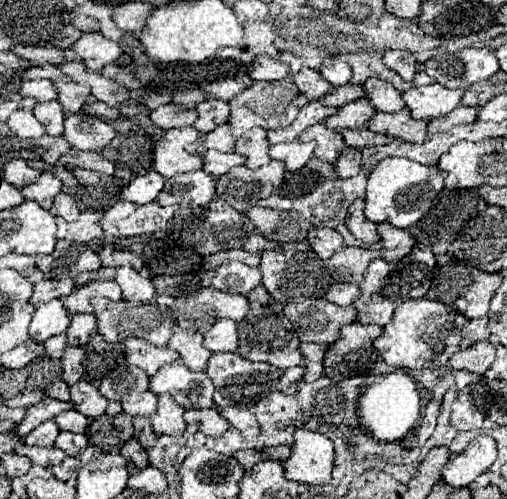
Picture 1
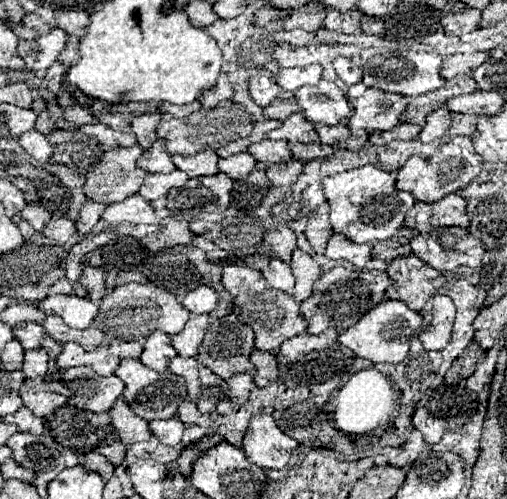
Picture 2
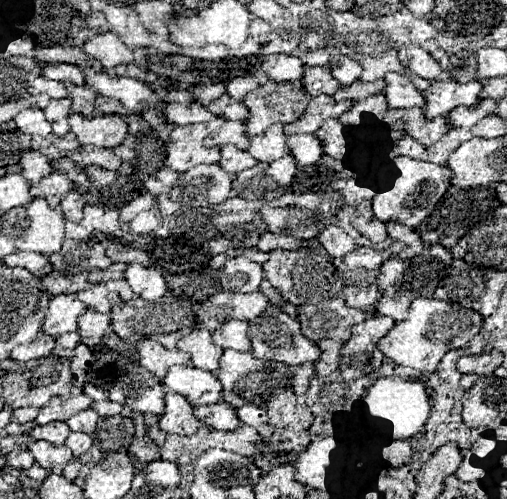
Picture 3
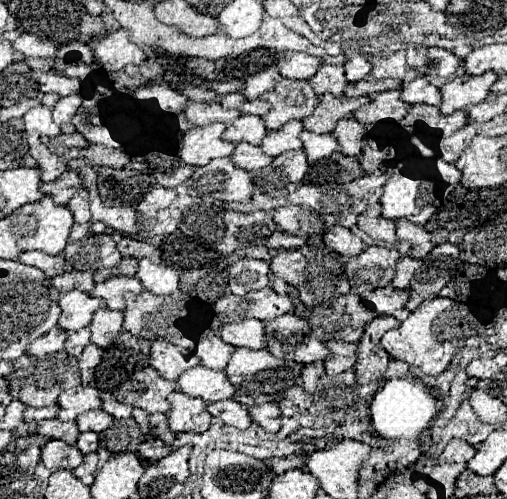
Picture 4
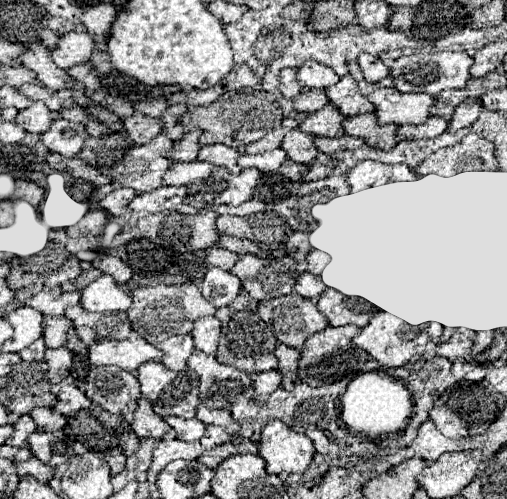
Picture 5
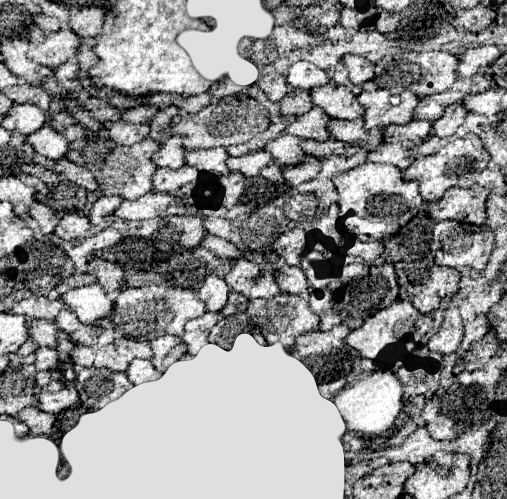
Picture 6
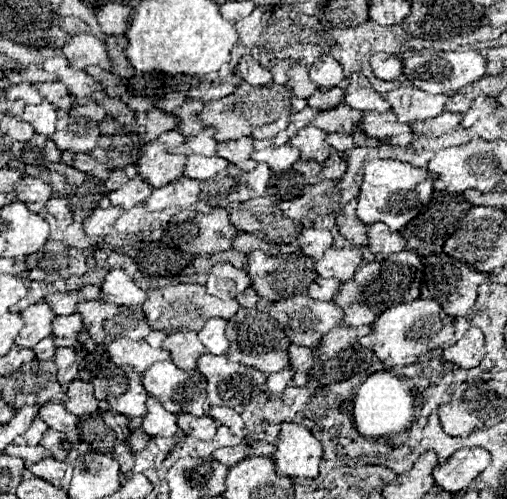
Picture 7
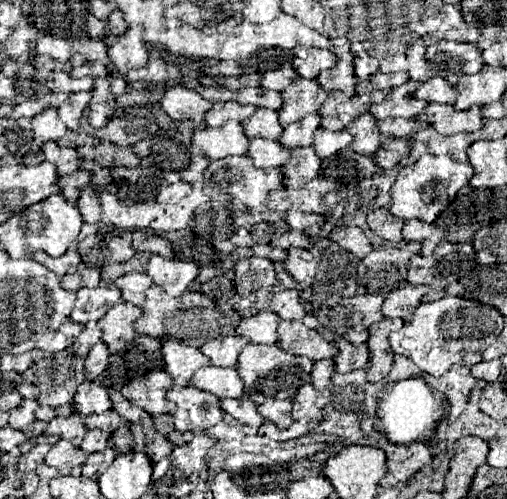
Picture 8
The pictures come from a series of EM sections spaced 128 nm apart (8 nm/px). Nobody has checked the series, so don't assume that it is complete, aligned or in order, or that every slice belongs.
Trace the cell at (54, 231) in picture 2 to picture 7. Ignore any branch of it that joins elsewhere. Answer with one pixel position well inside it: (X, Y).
(102, 223)

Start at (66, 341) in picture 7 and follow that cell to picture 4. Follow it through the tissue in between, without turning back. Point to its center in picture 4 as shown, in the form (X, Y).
(107, 326)

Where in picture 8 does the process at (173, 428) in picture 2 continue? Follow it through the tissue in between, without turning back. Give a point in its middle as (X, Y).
(242, 409)

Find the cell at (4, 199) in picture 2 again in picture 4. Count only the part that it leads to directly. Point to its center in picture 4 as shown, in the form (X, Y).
(63, 189)

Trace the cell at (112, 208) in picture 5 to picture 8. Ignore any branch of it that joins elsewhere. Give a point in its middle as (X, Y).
(194, 173)

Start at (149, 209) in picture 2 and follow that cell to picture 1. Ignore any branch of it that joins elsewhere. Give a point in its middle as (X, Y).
(196, 188)

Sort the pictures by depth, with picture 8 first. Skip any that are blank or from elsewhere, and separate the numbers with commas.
8, 4, 3, 1, 7, 5, 6, 2

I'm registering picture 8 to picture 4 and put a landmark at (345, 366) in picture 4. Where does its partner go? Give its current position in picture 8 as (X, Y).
(345, 366)

